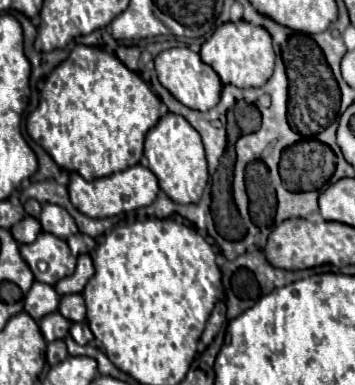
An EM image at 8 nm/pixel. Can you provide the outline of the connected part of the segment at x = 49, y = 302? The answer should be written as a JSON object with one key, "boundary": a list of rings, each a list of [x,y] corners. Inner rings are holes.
{"boundary":[[[34,282],[30,292],[24,298],[24,312],[30,314],[38,322],[40,318],[56,312],[58,304],[60,304],[60,296],[56,294],[56,290],[52,286]]]}

